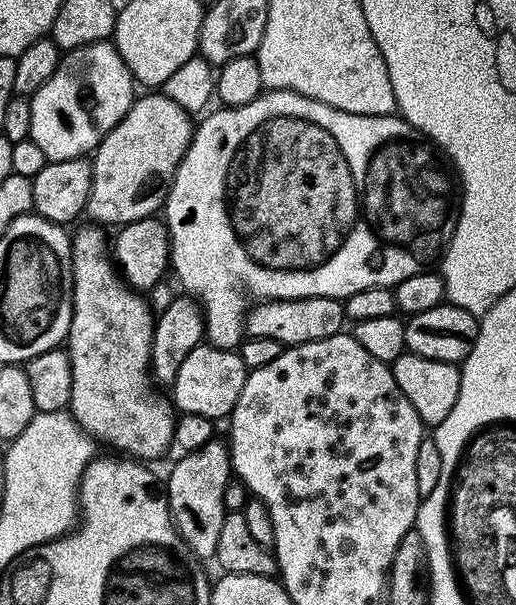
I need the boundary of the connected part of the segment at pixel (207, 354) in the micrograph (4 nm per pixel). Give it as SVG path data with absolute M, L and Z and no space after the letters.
M203 342L197 344L180 362L180 370L172 385L172 404L179 413L203 415L213 422L229 417L230 411L240 398L240 390L244 390L244 382L248 369L241 360L241 354L233 348L217 348L215 344Z

